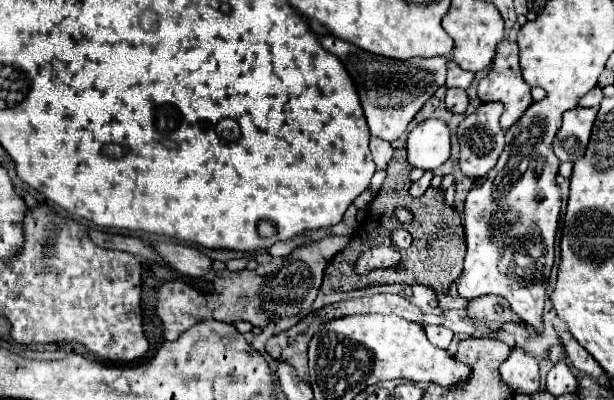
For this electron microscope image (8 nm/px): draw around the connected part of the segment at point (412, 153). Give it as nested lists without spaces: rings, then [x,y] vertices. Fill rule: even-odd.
[[[426,119],[408,135],[408,161],[410,165],[434,171],[450,157],[450,127],[442,119]]]

